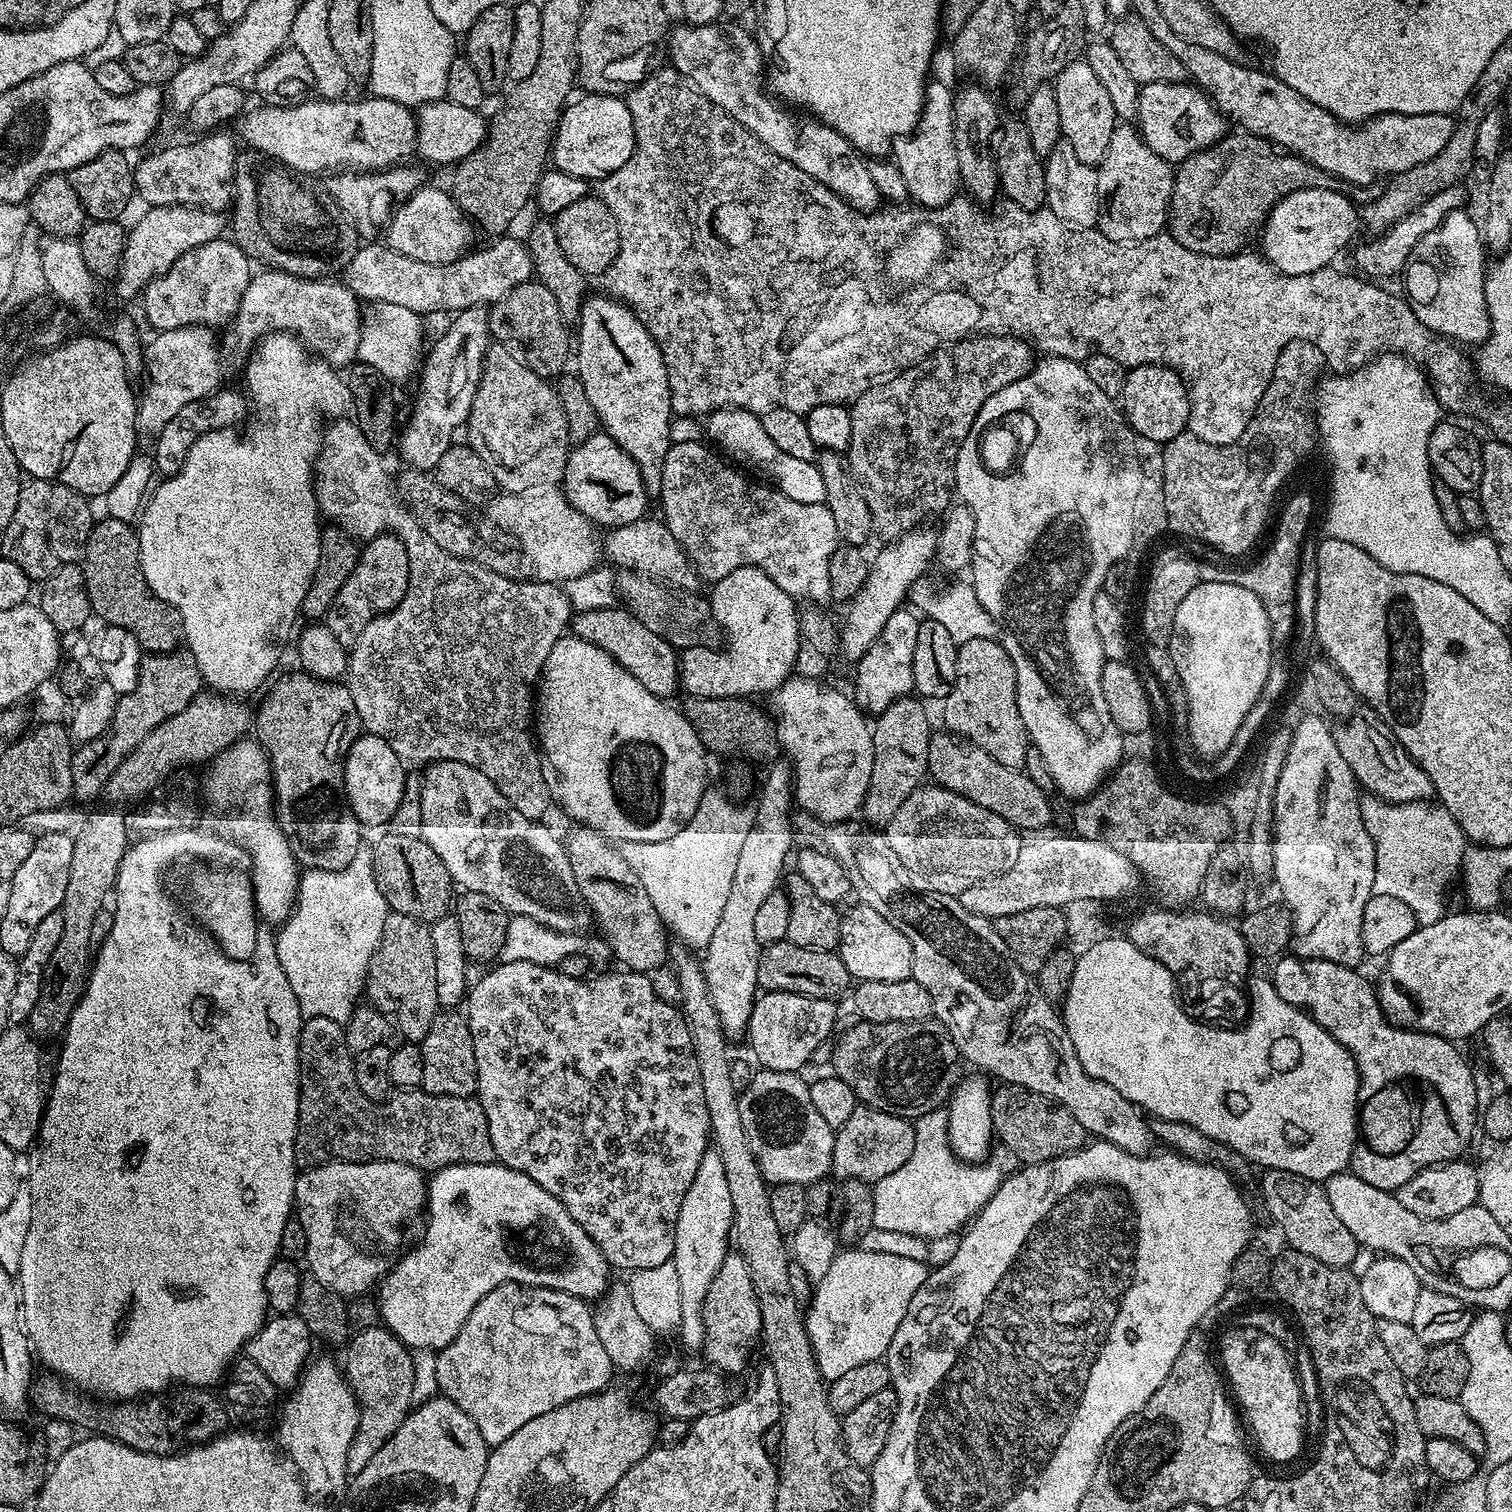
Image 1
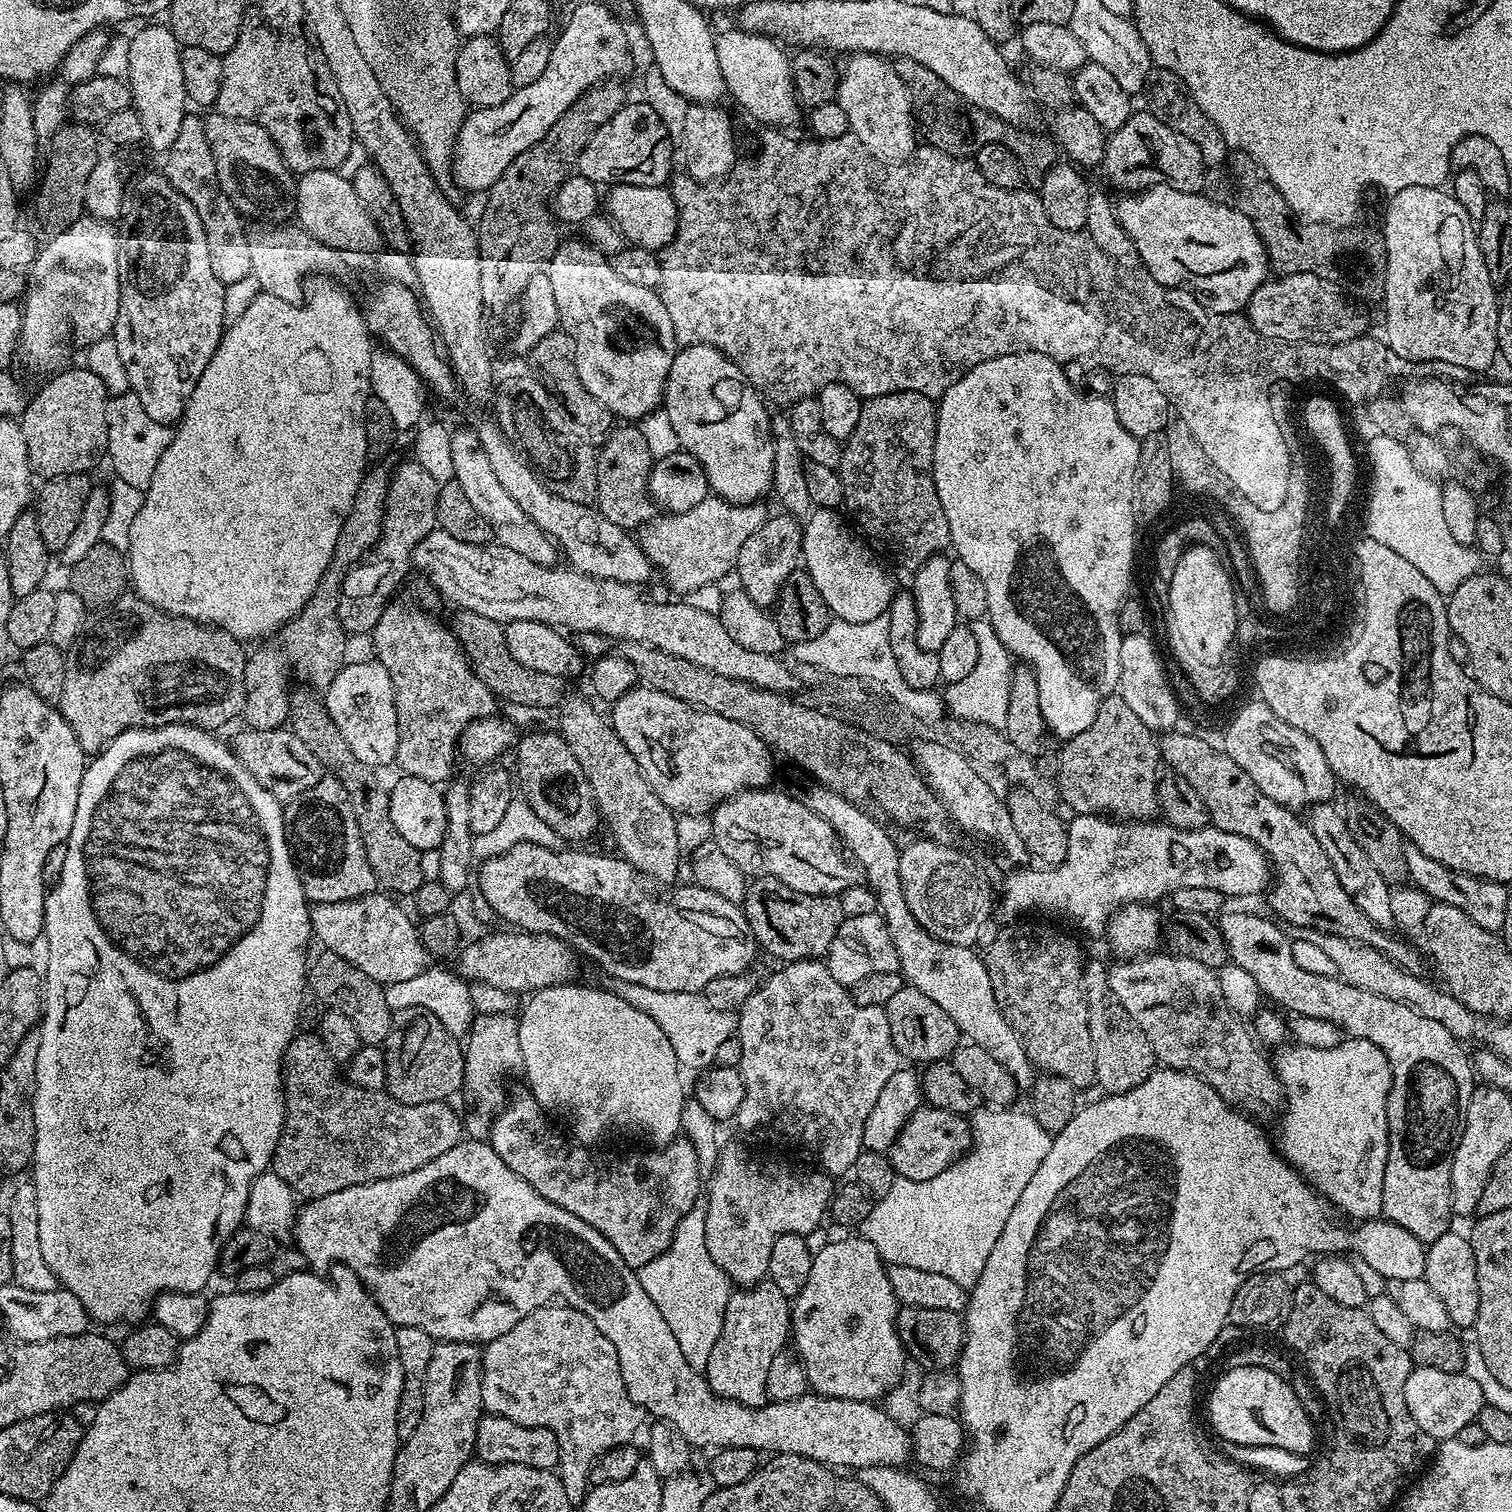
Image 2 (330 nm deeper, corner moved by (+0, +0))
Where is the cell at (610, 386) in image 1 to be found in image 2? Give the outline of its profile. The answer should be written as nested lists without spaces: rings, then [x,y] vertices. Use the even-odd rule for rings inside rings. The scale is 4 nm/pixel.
[[[580,238],[578,240],[568,240],[565,244],[563,241],[557,247],[552,259],[546,265],[546,274],[550,278],[550,290],[554,290],[554,306],[558,306],[556,319],[559,327],[567,332],[574,346],[574,362],[578,370],[578,378],[582,378],[582,386],[586,386],[586,390],[590,390],[590,394],[594,394],[594,398],[598,398],[598,402],[602,402],[602,406],[606,406],[606,410],[610,410],[613,417],[619,418],[621,421],[639,422],[644,417],[653,415],[663,405],[670,366],[678,351],[676,331],[670,322],[670,314],[666,314],[666,306],[660,301],[659,291],[646,286],[637,286],[635,282],[626,282],[626,278],[621,278],[618,274],[614,274],[612,265],[603,252],[600,252],[596,246]]]

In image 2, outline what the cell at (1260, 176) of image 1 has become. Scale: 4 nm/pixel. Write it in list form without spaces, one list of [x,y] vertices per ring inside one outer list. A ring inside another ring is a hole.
[[[1243,154],[1233,155],[1223,164],[1209,167],[1202,192],[1208,199],[1222,206],[1230,206],[1252,220],[1257,232],[1264,237],[1264,246],[1268,250],[1273,273],[1286,276],[1309,272],[1343,290],[1349,297],[1357,296],[1360,300],[1376,301],[1383,297],[1386,242],[1379,231],[1363,232],[1360,226],[1338,228],[1330,224],[1311,222],[1292,224],[1293,217],[1282,194],[1268,181],[1252,159]]]

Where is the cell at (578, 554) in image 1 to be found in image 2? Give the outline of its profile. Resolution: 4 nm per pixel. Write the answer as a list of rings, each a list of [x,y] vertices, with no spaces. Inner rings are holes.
[[[709,494],[694,506],[694,510],[657,515],[639,529],[638,543],[653,569],[664,575],[665,582],[674,591],[696,592],[735,569],[742,542],[746,542],[746,538],[750,538],[750,534],[754,534],[754,530],[758,530],[770,515],[769,509],[762,505],[760,502],[732,504],[720,496]]]

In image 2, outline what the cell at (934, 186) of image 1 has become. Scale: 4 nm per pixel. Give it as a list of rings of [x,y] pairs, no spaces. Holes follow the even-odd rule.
[[[858,52],[845,60],[848,61],[842,64],[834,100],[848,115],[851,135],[881,157],[891,158],[896,162],[907,161],[917,151],[918,125],[912,95],[908,93],[902,78],[898,78],[895,67],[879,54]]]

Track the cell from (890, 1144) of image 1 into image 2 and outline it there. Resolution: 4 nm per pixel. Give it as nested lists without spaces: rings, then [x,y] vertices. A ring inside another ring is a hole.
[[[921,1106],[898,1134],[890,1149],[892,1169],[901,1180],[926,1182],[952,1165],[970,1146],[970,1124],[959,1112]]]

